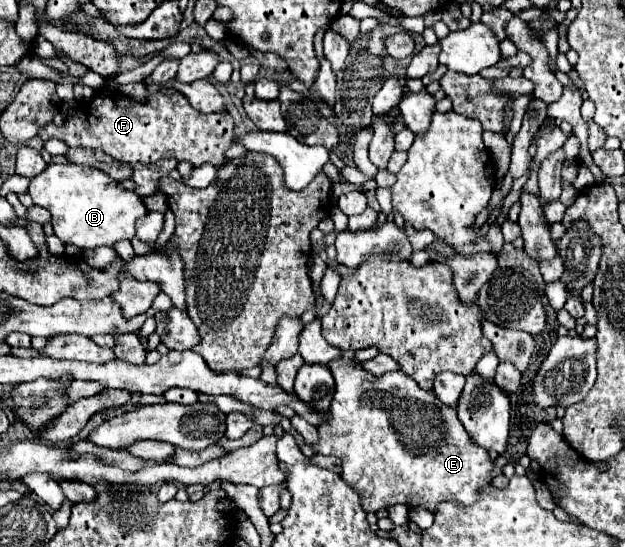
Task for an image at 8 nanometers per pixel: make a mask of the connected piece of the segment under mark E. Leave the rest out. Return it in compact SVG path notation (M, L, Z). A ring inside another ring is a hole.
M345 353L339 361L331 361L327 367L335 377L337 391L325 419L317 427L319 441L311 445L311 449L341 459L341 479L359 491L367 513L377 513L379 509L389 509L397 503L423 507L431 513L435 513L437 505L443 501L473 505L481 497L481 489L491 485L491 471L495 465L487 451L479 449L467 437L467 431L457 419L457 411L443 405L433 391L423 391L413 377L407 377L407 373L401 371L373 375L355 365L351 353Z

